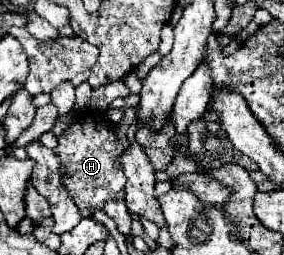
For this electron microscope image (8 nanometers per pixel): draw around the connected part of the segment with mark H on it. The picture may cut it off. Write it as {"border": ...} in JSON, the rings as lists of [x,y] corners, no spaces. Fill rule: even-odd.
{"border":[[[89,108],[85,114],[75,114],[69,128],[59,136],[55,154],[61,160],[61,174],[65,178],[63,186],[79,210],[97,210],[105,204],[105,200],[123,200],[125,196],[125,172],[121,168],[121,156],[125,148],[129,148],[129,140],[119,138],[115,130],[117,126],[109,122],[105,112]]]}

